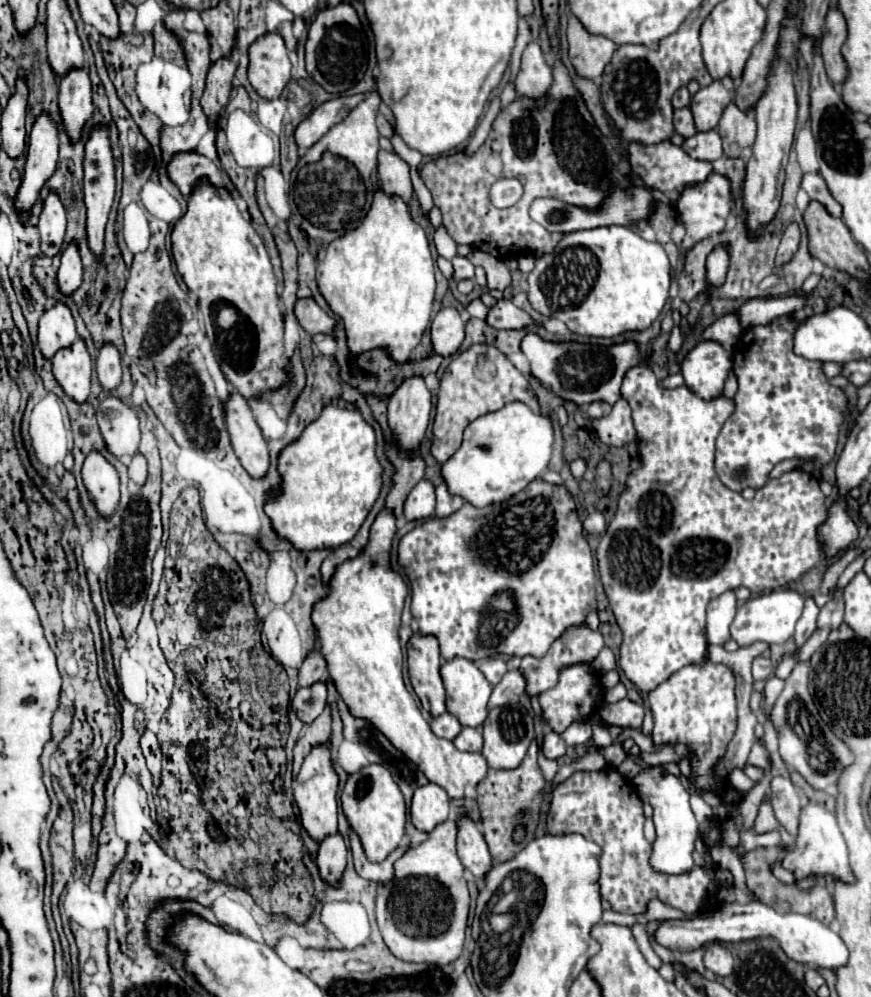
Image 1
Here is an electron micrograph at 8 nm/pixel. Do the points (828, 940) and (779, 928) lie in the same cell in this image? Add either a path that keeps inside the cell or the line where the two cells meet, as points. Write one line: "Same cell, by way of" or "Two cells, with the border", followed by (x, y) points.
Same cell, by way of (788, 923)

